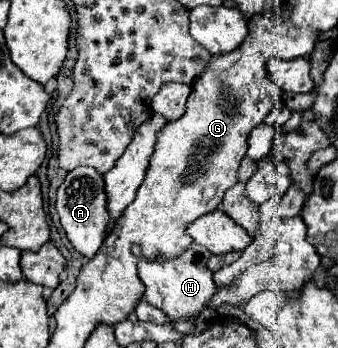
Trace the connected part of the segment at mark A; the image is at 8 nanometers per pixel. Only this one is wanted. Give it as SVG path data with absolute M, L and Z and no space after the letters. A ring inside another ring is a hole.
M80 165L78 169L72 169L64 177L64 183L58 189L56 209L60 213L60 225L66 231L68 241L74 245L76 251L92 259L98 253L100 245L104 243L110 223L110 211L106 205L106 191L104 191L104 175L88 165Z

